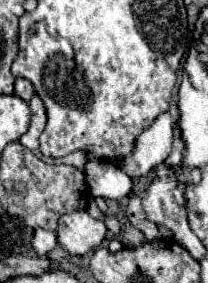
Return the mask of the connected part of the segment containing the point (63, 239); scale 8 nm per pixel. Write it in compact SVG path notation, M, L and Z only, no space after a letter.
M86 211L62 215L58 221L58 245L70 255L86 255L94 251L106 237L106 225Z

